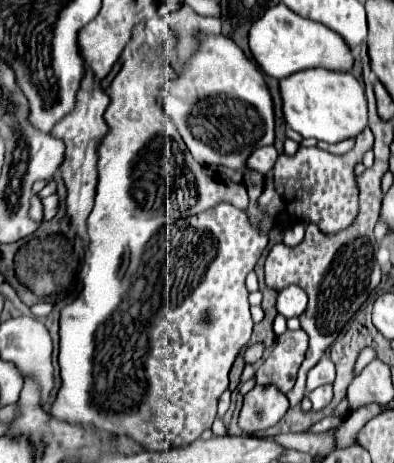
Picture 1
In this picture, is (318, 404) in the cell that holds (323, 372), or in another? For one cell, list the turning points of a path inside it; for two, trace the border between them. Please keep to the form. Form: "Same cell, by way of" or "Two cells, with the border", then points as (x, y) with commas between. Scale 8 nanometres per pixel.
Two cells, with the border (307, 394), (313, 392), (313, 390), (316, 390), (317, 388), (320, 388), (321, 386), (327, 384), (334, 385)

